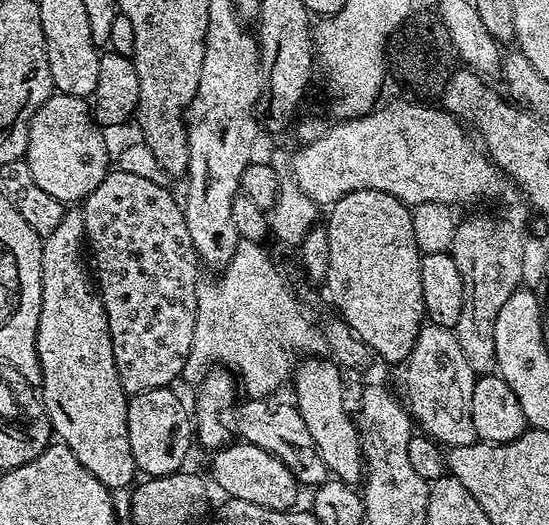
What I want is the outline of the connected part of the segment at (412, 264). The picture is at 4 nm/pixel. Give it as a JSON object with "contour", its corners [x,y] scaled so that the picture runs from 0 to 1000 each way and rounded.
{"contour":[[[656,362],[654,366],[639,366],[617,379],[616,385],[607,387],[597,402],[597,408],[601,406],[599,423],[596,421],[599,455],[603,457],[603,503],[596,503],[596,526],[588,545],[590,550],[599,550],[599,568],[607,573],[608,587],[616,590],[608,592],[667,653],[687,682],[694,680],[701,690],[723,690],[723,693],[736,691],[738,684],[745,680],[749,663],[756,663],[756,648],[763,640],[770,615],[776,611],[774,581],[770,579],[770,541],[767,539],[769,482],[758,469],[747,402],[747,394],[740,392],[736,385],[729,385],[727,379],[705,366]]]}

